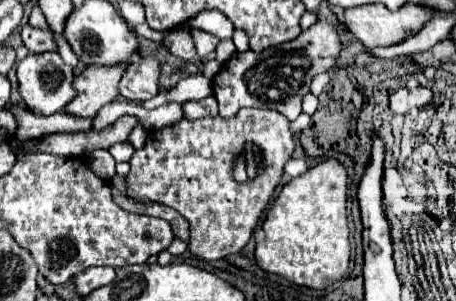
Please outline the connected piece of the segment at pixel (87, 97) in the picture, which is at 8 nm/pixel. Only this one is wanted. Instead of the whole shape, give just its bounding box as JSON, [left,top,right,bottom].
[66,64,128,118]

